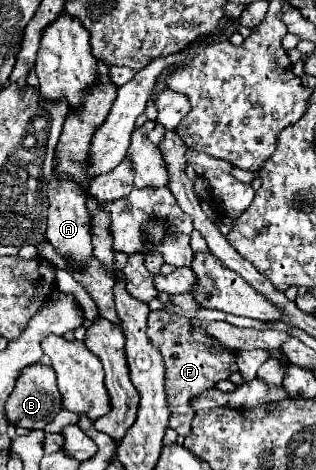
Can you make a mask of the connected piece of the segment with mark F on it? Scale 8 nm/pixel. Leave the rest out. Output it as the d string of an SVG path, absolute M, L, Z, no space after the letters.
M152 311L148 317L148 337L154 345L160 347L166 365L166 393L172 411L172 429L178 435L188 435L192 429L192 419L196 411L192 409L192 399L196 395L216 387L218 381L228 379L232 373L238 371L236 367L236 353L226 349L216 337L208 337L212 347L200 343L192 337L192 325L188 319L180 315L172 315L166 311Z

